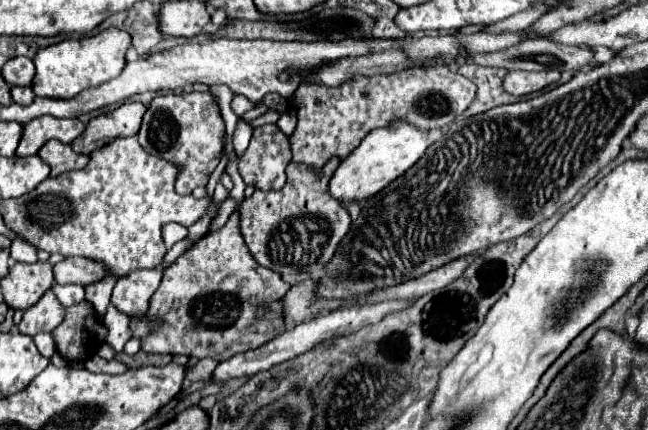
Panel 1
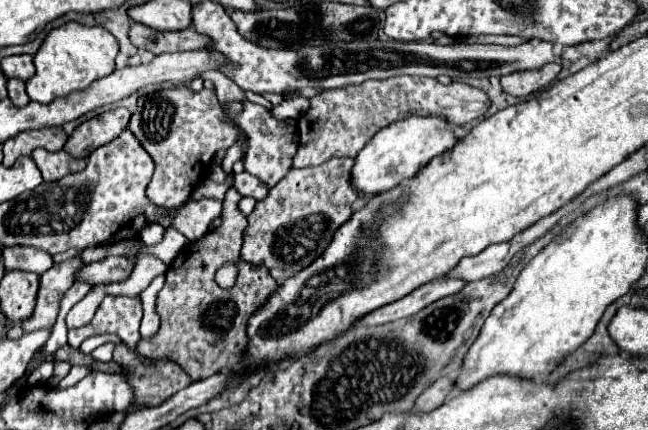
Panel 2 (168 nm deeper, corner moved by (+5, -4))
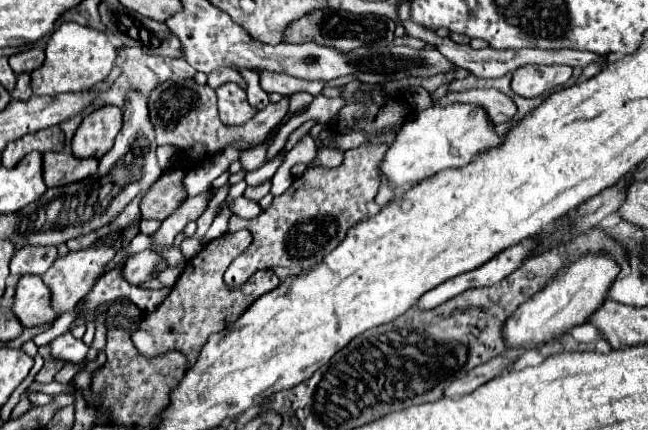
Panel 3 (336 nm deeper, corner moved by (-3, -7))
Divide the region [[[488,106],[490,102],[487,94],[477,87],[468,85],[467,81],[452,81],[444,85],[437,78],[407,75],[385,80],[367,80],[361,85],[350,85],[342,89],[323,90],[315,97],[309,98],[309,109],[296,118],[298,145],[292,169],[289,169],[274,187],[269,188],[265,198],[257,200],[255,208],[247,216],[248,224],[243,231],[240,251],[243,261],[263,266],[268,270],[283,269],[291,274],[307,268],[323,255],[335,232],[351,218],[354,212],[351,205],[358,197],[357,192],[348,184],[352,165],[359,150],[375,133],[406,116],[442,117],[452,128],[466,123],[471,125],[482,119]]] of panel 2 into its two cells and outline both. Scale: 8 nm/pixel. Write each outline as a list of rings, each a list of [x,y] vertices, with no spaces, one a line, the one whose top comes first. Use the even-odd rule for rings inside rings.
[[[395,76],[385,80],[367,80],[361,85],[350,85],[347,88],[321,91],[315,97],[309,98],[309,109],[297,120],[298,145],[294,155],[292,168],[307,168],[323,164],[332,157],[355,158],[359,150],[380,129],[391,125],[394,121],[402,120],[406,116],[442,117],[452,128],[457,125],[473,124],[482,119],[487,112],[490,102],[487,94],[468,85],[468,82],[452,81],[444,85],[437,78],[418,76]]]
[[[332,157],[329,161],[317,166],[289,169],[274,187],[269,188],[265,198],[257,200],[255,208],[247,216],[248,224],[243,231],[240,251],[243,261],[263,266],[268,270],[283,269],[296,274],[321,257],[333,240],[335,232],[351,218],[354,212],[351,205],[358,195],[348,184],[353,164],[354,158]]]

